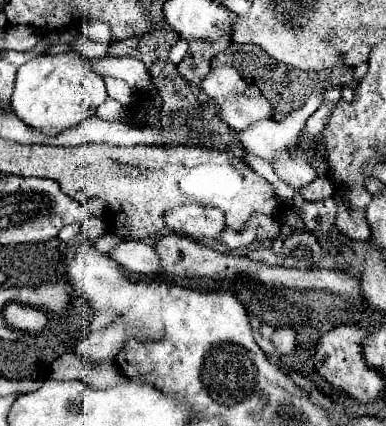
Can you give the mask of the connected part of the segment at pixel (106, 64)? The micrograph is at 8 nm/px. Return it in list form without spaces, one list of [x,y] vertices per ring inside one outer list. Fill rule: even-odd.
[[[106,56],[102,60],[88,58],[88,62],[92,62],[92,68],[100,76],[120,78],[120,80],[128,82],[138,92],[144,92],[144,90],[148,92],[150,90],[150,84],[152,84],[150,78],[152,78],[152,74],[136,58],[112,58],[112,56]]]

